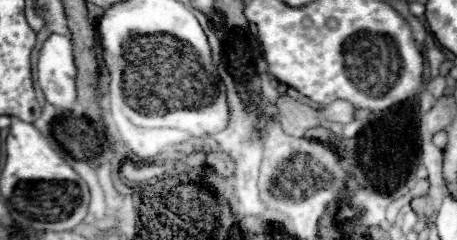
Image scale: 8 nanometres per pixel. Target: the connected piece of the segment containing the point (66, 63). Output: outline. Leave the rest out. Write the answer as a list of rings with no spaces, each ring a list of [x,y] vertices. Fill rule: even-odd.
[[[50,35],[38,57],[38,83],[50,105],[70,113],[76,103],[76,63],[70,37]]]

